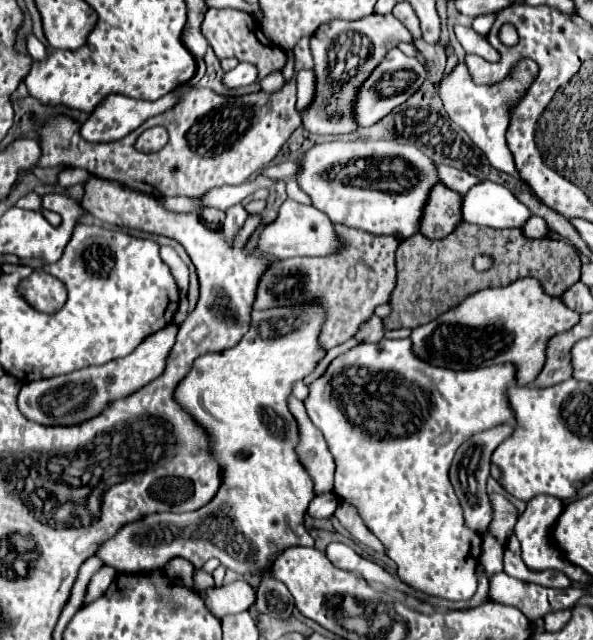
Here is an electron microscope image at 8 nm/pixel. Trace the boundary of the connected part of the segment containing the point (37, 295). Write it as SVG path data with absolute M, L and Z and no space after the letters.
M21 260L21 262L33 266L35 272L27 280L23 280L23 284L19 284L19 294L27 304L31 304L31 308L39 312L55 314L67 300L65 284L45 272L39 272L37 270L41 268L39 260Z

